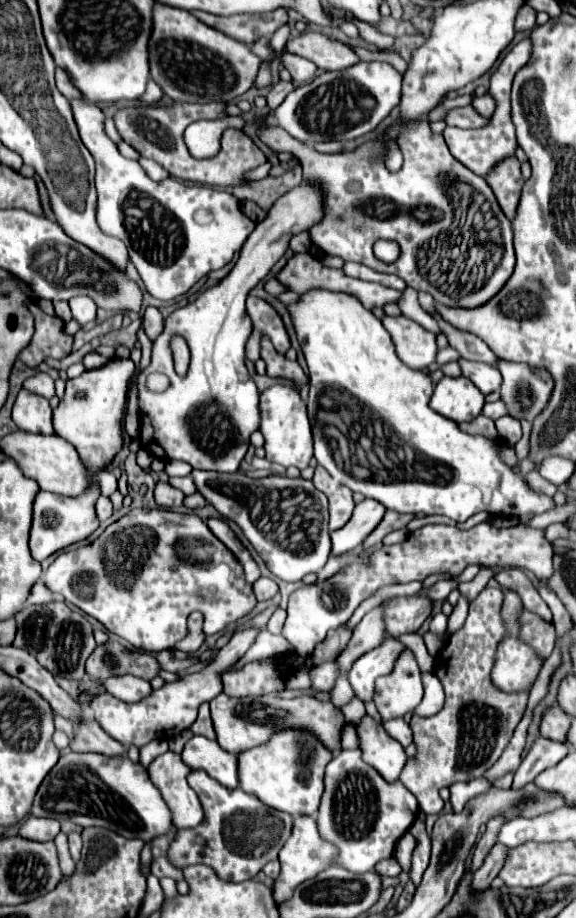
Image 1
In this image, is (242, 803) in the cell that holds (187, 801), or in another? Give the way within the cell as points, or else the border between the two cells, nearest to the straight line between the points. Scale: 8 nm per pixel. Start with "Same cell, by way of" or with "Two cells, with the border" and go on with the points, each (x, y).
Two cells, with the border (178, 829), (195, 828), (204, 821), (204, 811), (202, 810), (200, 799), (188, 784), (187, 777), (190, 775), (191, 769)

